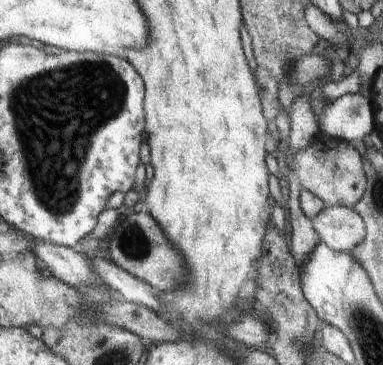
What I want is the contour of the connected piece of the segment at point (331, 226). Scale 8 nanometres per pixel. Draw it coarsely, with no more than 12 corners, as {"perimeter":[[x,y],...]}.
{"perimeter":[[325,206],[311,223],[321,243],[346,254],[365,235],[360,215]]}

